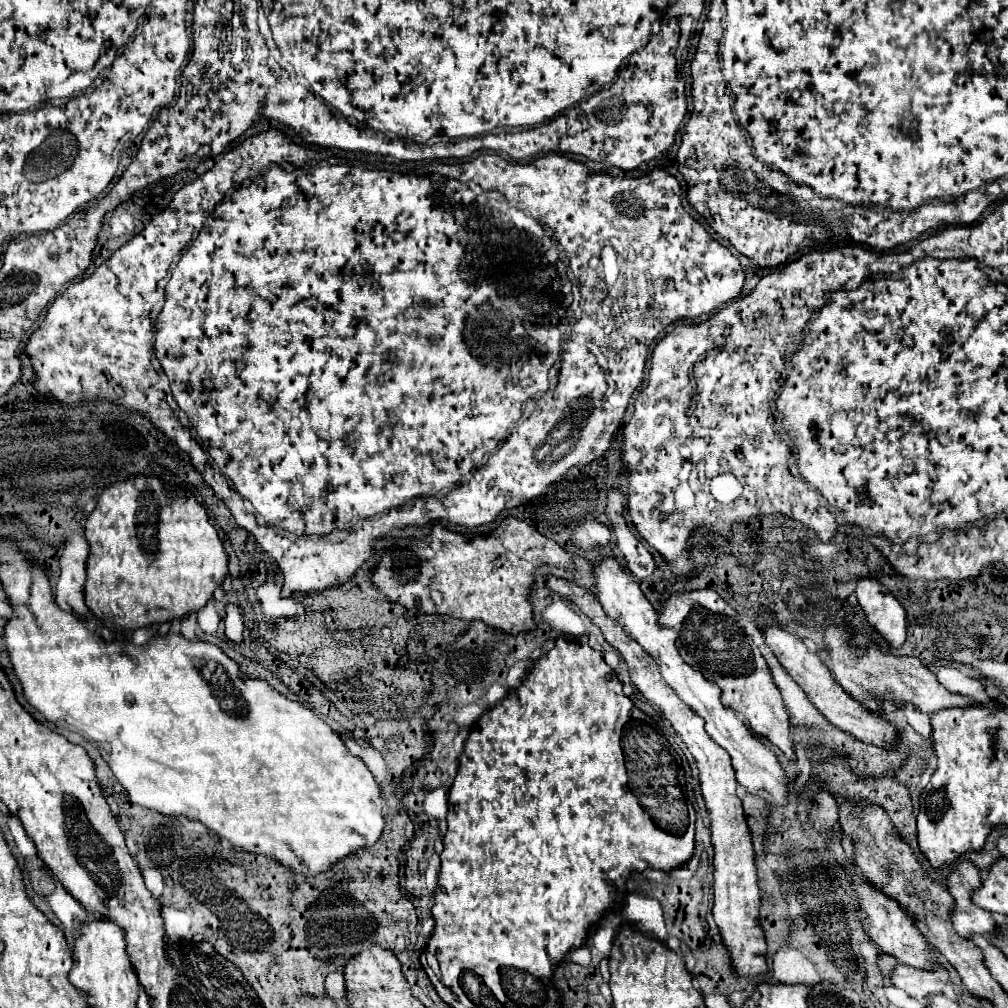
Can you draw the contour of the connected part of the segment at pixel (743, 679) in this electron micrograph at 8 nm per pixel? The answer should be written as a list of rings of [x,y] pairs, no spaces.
[[[704,588],[670,594],[662,600],[658,620],[662,628],[678,632],[676,646],[680,648],[680,656],[684,662],[700,668],[704,678],[712,680],[722,690],[722,704],[730,706],[736,714],[744,714],[740,718],[752,732],[780,748],[788,760],[796,760],[796,750],[790,738],[792,724],[788,720],[782,694],[774,684],[768,662],[760,654],[752,636],[736,622],[736,610],[714,590]]]

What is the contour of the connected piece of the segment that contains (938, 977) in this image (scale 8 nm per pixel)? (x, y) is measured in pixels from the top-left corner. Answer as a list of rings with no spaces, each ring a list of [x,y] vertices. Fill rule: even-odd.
[[[898,964],[892,970],[890,978],[892,978],[892,984],[902,988],[908,996],[912,996],[922,1004],[928,1004],[926,996],[942,992],[944,984],[948,982],[948,972],[940,966],[934,966],[932,970],[918,970],[912,966]]]

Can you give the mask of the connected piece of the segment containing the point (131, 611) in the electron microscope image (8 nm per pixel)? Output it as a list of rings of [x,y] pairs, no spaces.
[[[130,476],[110,484],[98,496],[94,512],[86,518],[86,540],[90,554],[86,562],[86,606],[104,620],[112,620],[124,630],[136,630],[146,624],[182,618],[202,608],[214,594],[214,588],[228,574],[224,546],[208,522],[202,504],[190,492],[170,494],[162,488],[158,476]]]

